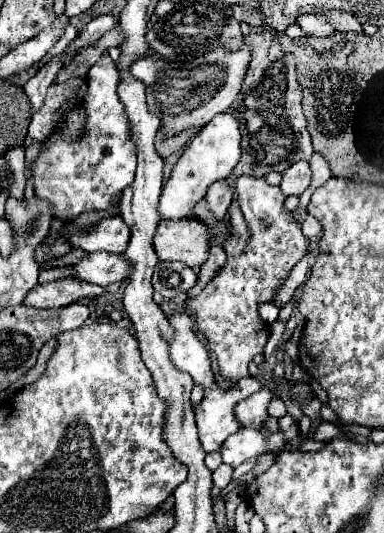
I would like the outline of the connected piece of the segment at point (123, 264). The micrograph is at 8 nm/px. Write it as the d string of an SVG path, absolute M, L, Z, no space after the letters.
M93 252L73 266L71 278L87 284L109 286L111 282L125 280L129 276L129 262L119 254Z

